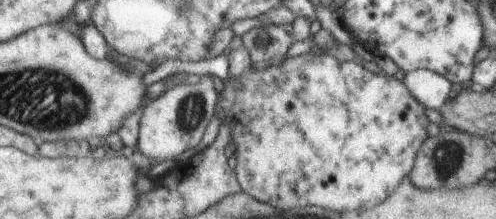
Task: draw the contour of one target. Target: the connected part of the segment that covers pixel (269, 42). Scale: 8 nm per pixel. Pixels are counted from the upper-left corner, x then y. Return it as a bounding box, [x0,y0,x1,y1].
[241,25,295,65]

